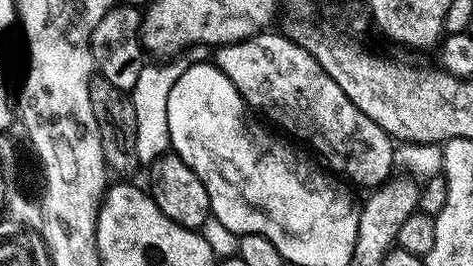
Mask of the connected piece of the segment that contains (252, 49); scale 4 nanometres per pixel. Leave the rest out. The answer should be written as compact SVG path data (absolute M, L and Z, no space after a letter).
M270 35L247 37L236 43L217 46L212 53L212 63L217 69L222 69L228 79L232 79L236 91L240 91L251 110L259 109L267 122L275 121L276 124L283 125L291 133L291 138L299 137L300 140L307 141L319 153L317 156L339 178L345 179L351 186L363 185L366 191L385 185L391 180L393 173L390 172L396 169L396 145L392 138L379 125L372 123L372 119L368 119L368 115L364 115L364 111L360 111L360 107L356 107L356 103L352 103L352 99L344 95L344 91L340 91L332 75L328 75L328 71L324 71L324 67L320 67L320 63L316 63L316 59L312 59L312 55L304 51L304 47L300 47L295 41L289 41L285 35L266 36Z

